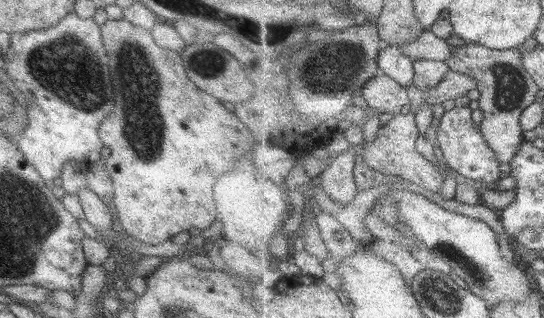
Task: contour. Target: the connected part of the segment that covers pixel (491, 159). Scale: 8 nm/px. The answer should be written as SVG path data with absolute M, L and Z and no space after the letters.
M455 107L446 112L440 121L437 130L437 139L441 152L443 152L447 165L467 179L480 181L481 183L492 186L501 176L501 161L495 153L495 149L489 146L487 138L483 135L480 124L475 124L471 118L471 108Z

